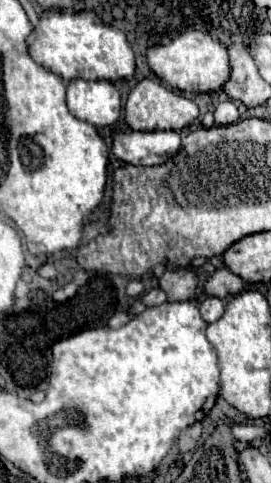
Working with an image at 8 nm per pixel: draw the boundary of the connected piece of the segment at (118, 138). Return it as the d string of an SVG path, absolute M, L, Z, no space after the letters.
M114 132L110 152L128 164L134 166L154 166L166 162L180 150L182 134L180 132Z

